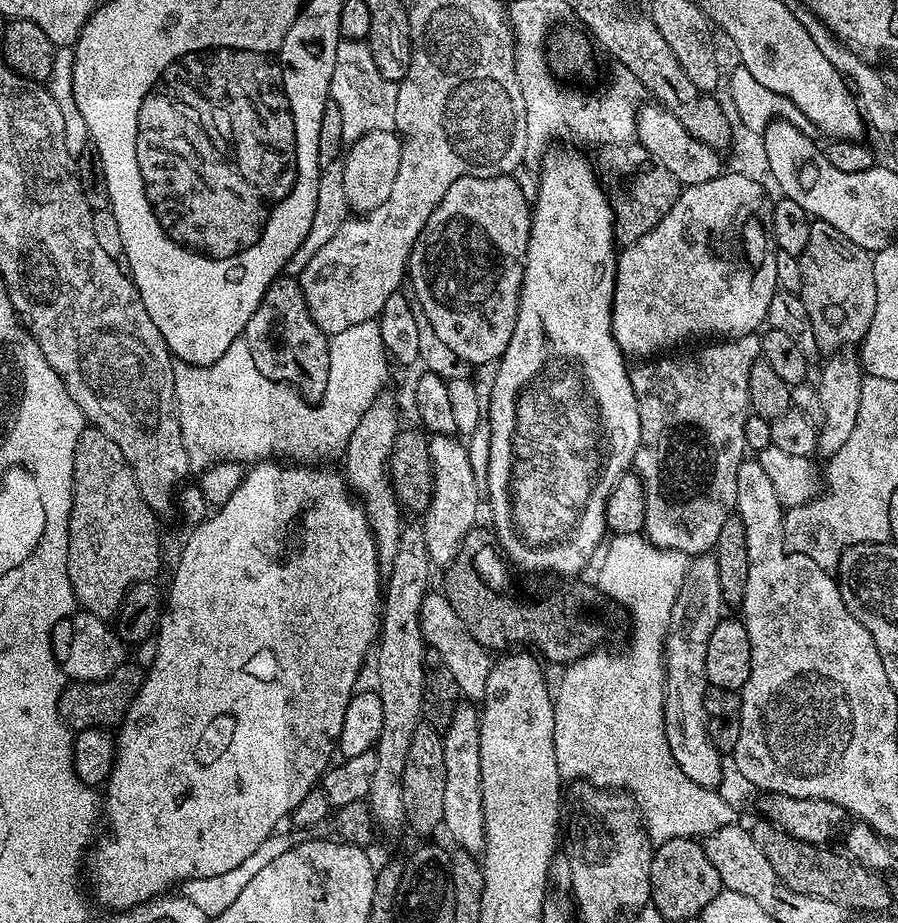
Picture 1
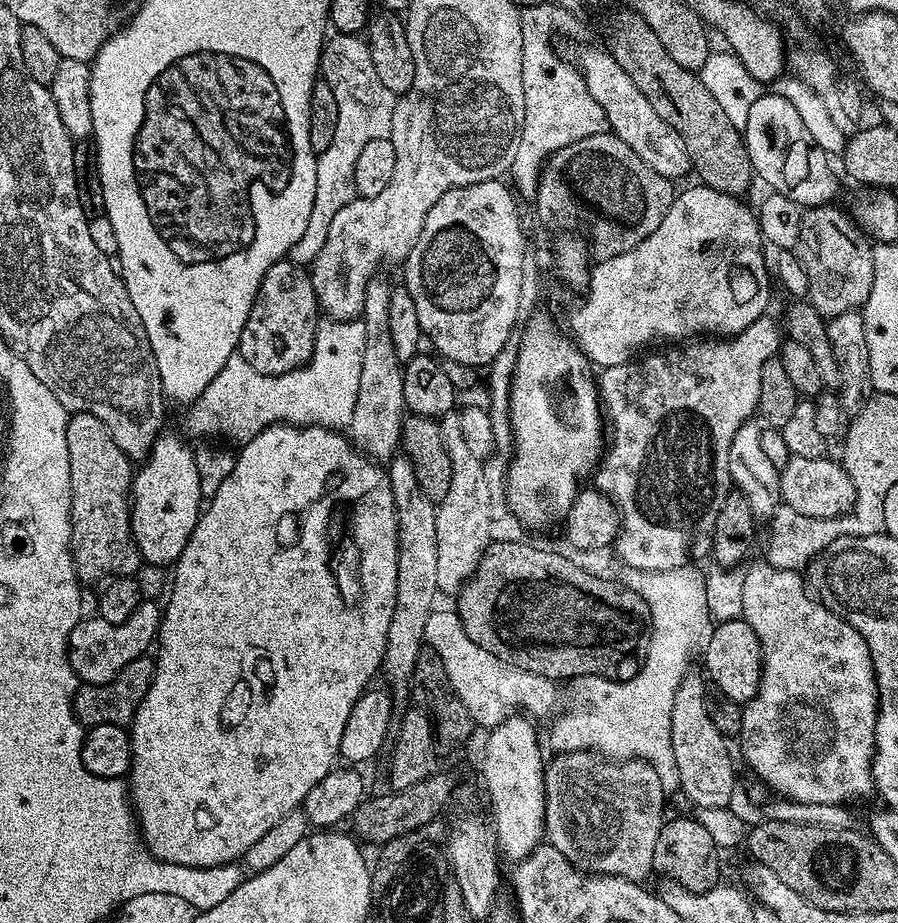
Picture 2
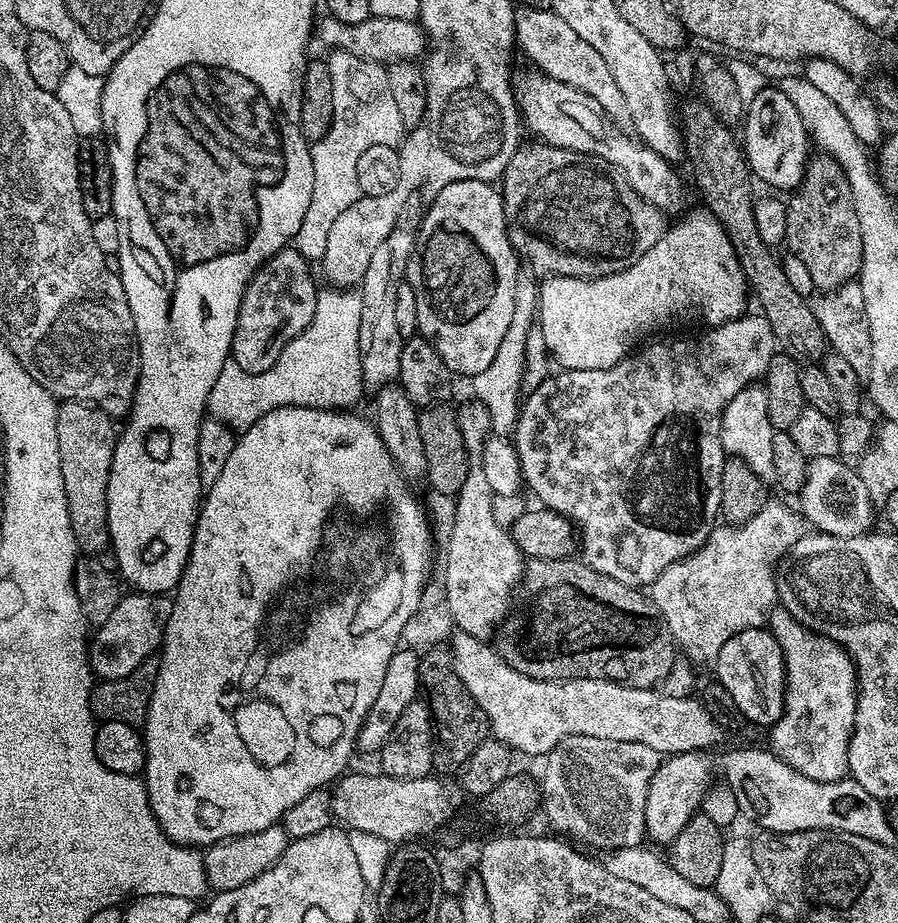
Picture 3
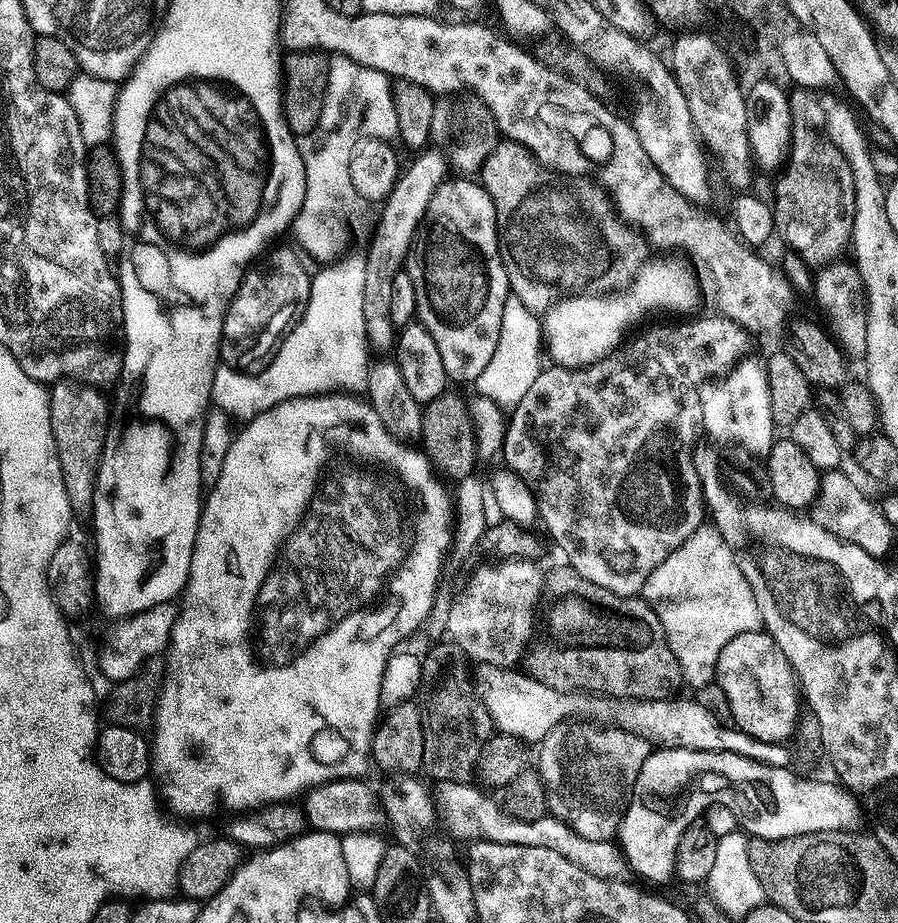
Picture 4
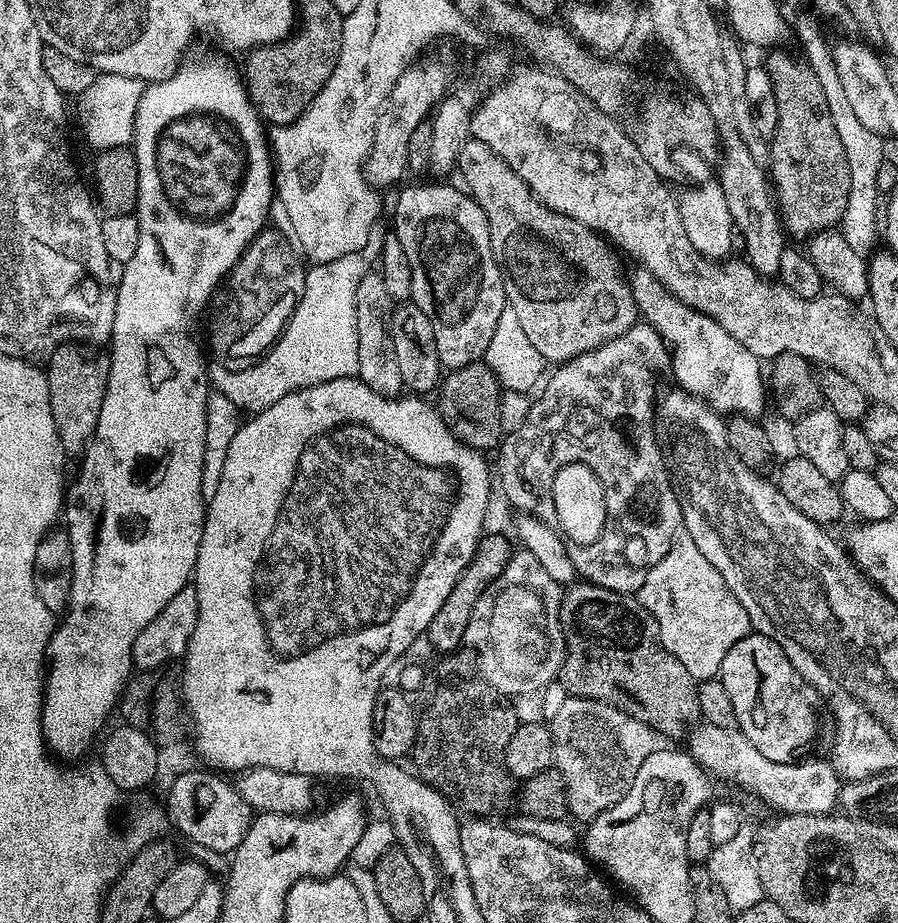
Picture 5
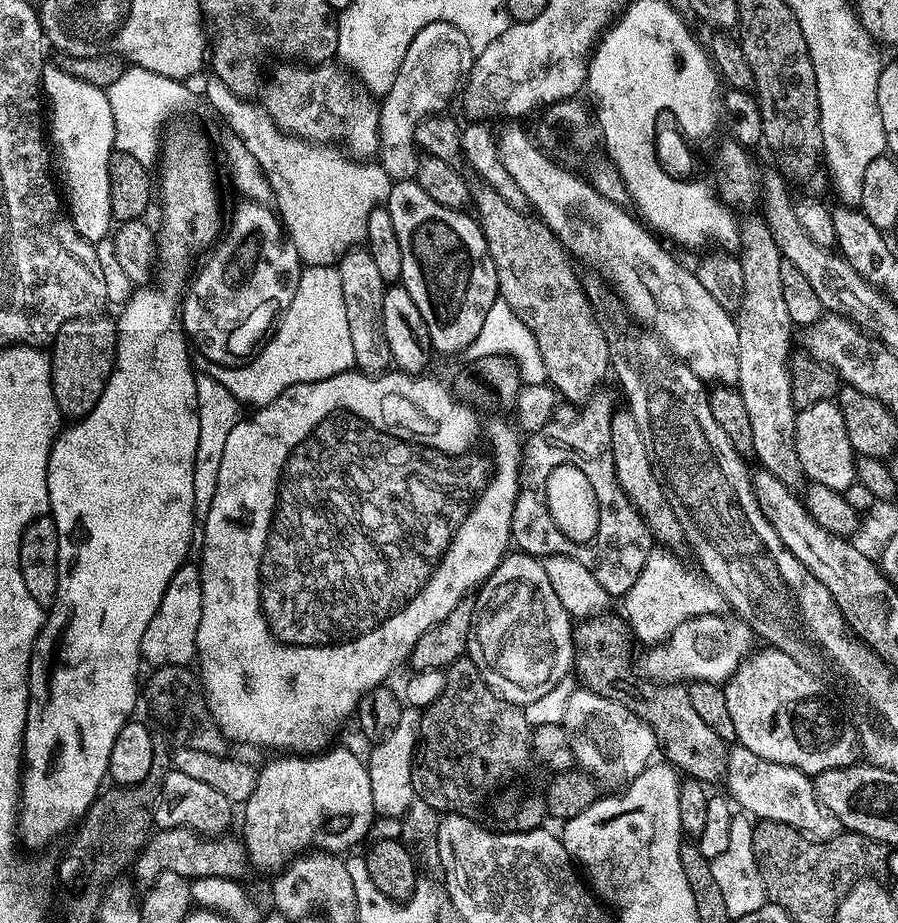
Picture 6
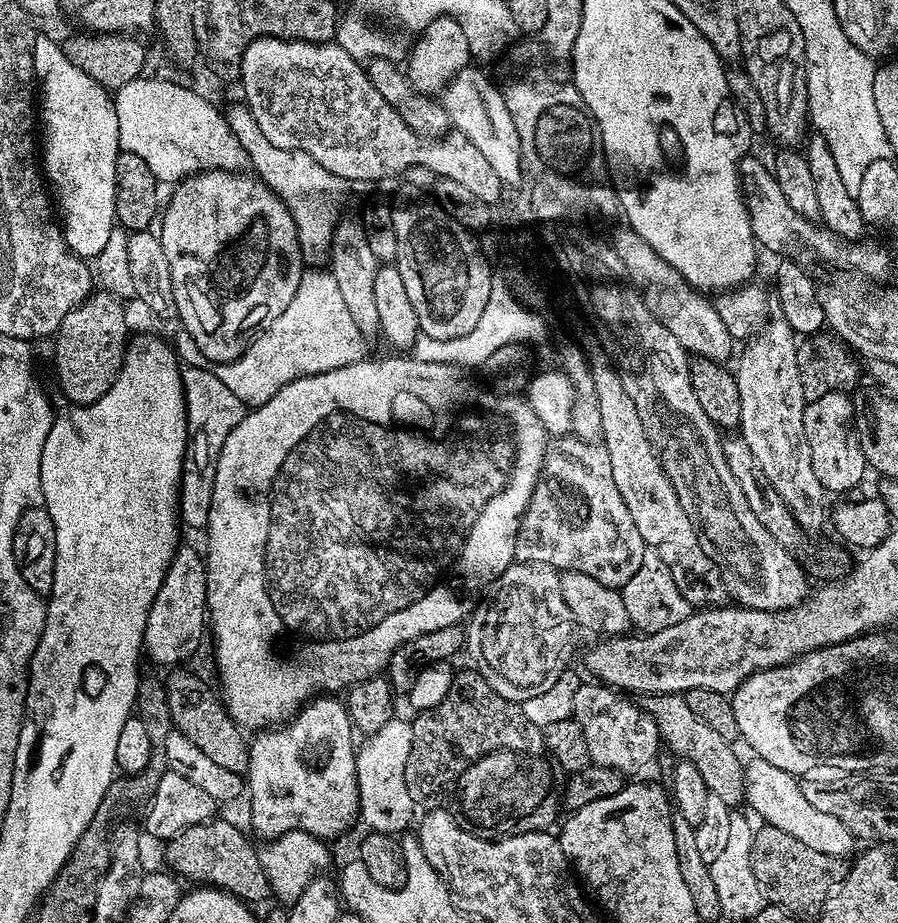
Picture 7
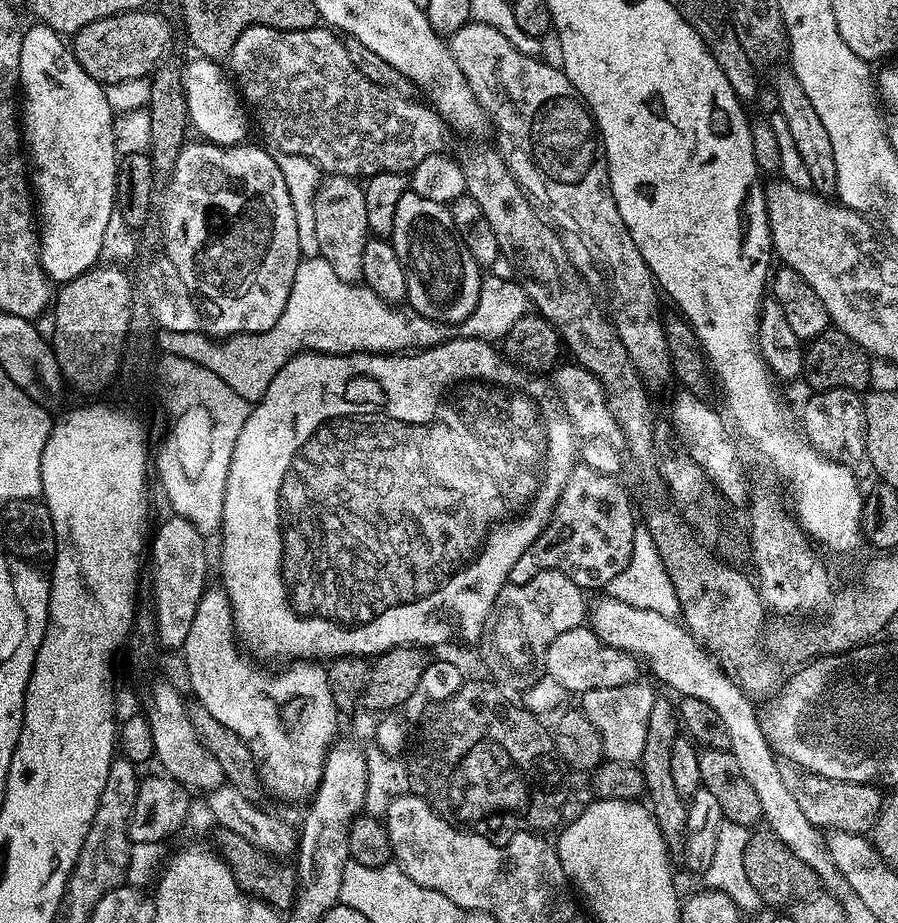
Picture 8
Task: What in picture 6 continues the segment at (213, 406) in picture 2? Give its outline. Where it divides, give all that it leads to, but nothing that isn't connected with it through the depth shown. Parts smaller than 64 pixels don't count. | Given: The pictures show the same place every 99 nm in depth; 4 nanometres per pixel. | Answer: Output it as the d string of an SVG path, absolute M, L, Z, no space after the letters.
M305 267L300 273L298 290L294 294L290 306L285 308L279 317L270 339L251 359L241 364L244 365L236 368L237 366L209 363L206 372L207 375L214 378L214 382L222 382L222 386L226 386L226 390L230 390L230 394L234 394L234 398L244 406L248 406L248 404L263 406L274 402L274 398L278 398L278 394L282 394L295 384L318 382L343 372L353 371L356 368L354 342L350 342L350 322L346 322L346 298L342 298L342 278L339 267Z

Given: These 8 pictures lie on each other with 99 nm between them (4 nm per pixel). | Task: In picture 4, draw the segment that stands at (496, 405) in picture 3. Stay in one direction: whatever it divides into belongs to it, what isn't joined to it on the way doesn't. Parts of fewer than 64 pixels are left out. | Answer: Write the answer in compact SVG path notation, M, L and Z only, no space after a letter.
M511 295L506 300L506 305L503 307L503 324L499 331L498 344L495 347L494 355L490 358L490 364L484 376L484 394L491 398L497 405L503 408L513 408L522 400L526 391L530 390L531 383L538 374L543 371L544 362L540 358L542 356L542 324L541 321L534 318L531 307L518 297Z

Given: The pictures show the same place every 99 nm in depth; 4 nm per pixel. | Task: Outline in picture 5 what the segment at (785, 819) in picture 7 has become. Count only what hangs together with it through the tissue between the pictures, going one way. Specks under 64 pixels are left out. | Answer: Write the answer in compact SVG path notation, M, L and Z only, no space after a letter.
M700 722L691 732L690 755L701 768L711 770L714 776L721 776L722 779L753 792L758 799L765 800L772 808L777 808L777 813L790 816L826 816L837 807L842 781L827 759L805 758L795 764L770 762L770 758L758 751L754 742L742 735L737 727L723 728Z

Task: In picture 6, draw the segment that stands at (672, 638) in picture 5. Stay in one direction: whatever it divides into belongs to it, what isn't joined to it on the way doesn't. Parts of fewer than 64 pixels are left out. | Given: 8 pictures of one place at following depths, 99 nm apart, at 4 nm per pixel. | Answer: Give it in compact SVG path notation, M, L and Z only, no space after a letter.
M649 551L646 566L638 574L634 586L622 597L622 615L637 641L644 646L655 646L672 637L674 630L696 616L723 613L726 603L719 588L699 571L687 568L672 552Z

